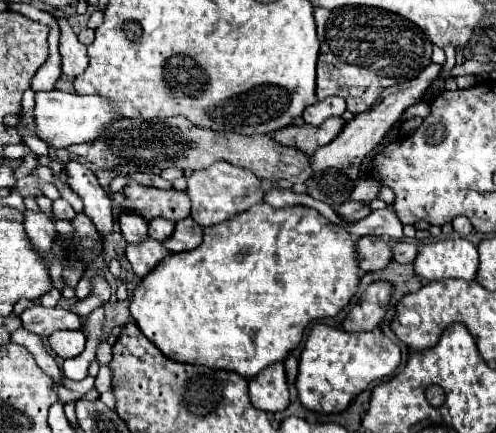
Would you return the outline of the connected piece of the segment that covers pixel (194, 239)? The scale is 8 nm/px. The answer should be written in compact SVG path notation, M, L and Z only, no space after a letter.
M184 218L180 222L176 222L176 230L174 234L162 242L170 252L184 252L184 250L192 250L196 246L202 244L202 228L192 220L192 218Z

